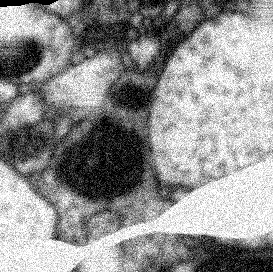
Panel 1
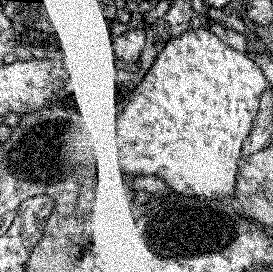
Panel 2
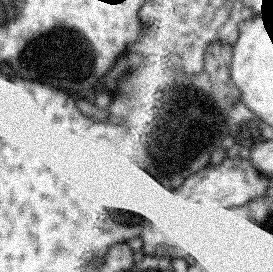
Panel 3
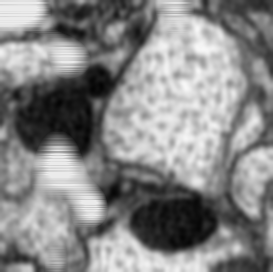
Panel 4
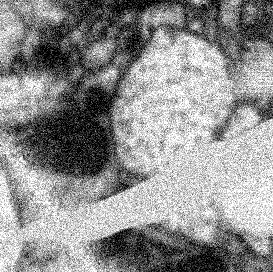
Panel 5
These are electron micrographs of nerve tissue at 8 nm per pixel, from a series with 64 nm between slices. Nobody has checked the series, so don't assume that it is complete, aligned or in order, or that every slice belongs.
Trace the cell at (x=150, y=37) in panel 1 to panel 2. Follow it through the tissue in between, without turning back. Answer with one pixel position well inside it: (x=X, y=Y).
(x=128, y=48)

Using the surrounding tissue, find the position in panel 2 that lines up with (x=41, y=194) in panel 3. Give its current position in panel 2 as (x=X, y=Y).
(x=183, y=140)

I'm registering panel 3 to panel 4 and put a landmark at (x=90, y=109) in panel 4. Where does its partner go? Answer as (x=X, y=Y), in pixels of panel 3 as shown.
(x=148, y=155)

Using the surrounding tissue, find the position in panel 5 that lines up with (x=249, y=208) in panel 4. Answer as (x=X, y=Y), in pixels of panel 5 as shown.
(x=258, y=244)

